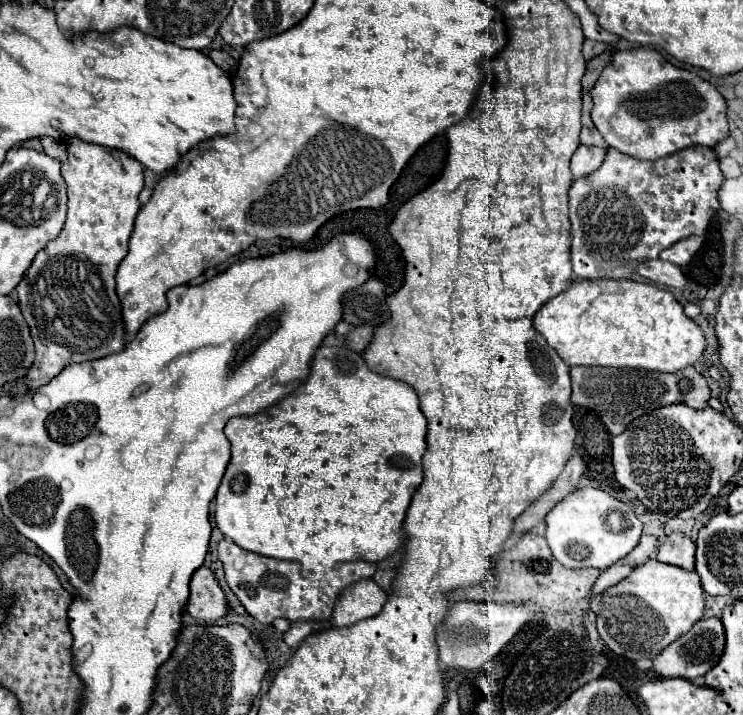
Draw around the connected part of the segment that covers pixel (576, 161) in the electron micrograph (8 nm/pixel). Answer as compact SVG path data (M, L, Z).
M580 145L574 155L572 155L572 161L570 161L570 171L572 171L572 177L586 177L588 173L596 171L598 165L604 161L604 155L606 151L600 149L600 147L586 147L586 145Z

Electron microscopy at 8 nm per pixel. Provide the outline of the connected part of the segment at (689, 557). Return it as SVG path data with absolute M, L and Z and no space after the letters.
M670 533L658 549L658 561L682 567L686 571L694 569L696 545L684 533Z

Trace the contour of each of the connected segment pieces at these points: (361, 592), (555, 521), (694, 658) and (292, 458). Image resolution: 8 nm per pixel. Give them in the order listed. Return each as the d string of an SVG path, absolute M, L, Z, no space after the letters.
M372 579L358 581L356 585L348 587L348 591L344 591L336 601L332 625L346 627L360 619L374 617L382 611L384 603L386 603L386 593Z
M582 487L564 497L546 515L546 541L552 555L566 567L594 567L604 571L612 563L626 557L640 541L642 523L632 507L614 499L610 493L594 487Z
M718 617L702 619L694 625L694 629L690 629L684 637L678 637L672 645L668 645L668 649L664 649L664 653L660 653L654 659L654 671L662 677L682 677L682 679L694 679L698 675L706 675L718 663L724 651L724 643L726 637L722 621Z
M322 345L310 361L310 373L306 381L294 393L280 399L276 405L264 409L262 413L256 413L250 417L232 417L226 423L224 433L228 441L232 443L232 459L226 467L222 483L214 497L216 501L214 519L216 519L218 529L226 535L226 539L232 539L242 549L264 555L264 557L274 557L274 559L300 561L300 563L312 559L322 565L334 565L340 561L358 561L358 559L376 563L394 555L404 545L406 509L410 505L412 493L422 483L422 455L426 451L426 417L422 415L418 407L418 395L410 385L370 371L364 359L350 349Z

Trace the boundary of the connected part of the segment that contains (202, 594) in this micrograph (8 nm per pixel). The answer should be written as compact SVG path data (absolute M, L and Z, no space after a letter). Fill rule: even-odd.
M204 565L192 575L186 611L204 621L218 621L226 615L226 595L214 573Z

